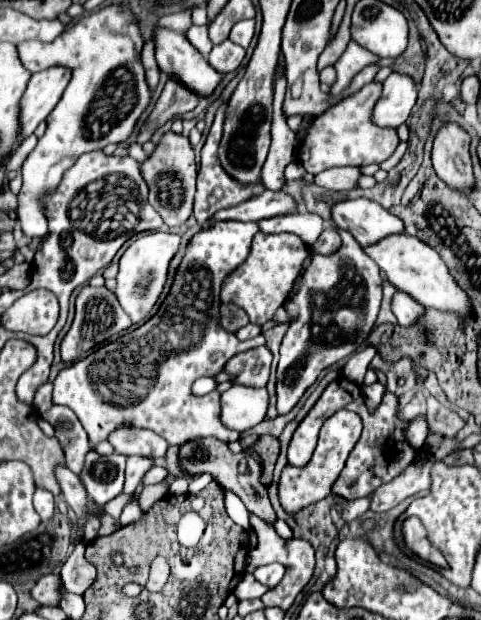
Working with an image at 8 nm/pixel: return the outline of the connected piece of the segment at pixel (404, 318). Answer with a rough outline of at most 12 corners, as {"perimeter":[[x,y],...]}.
{"perimeter":[[405,292],[393,298],[401,326],[417,324],[425,308]]}

